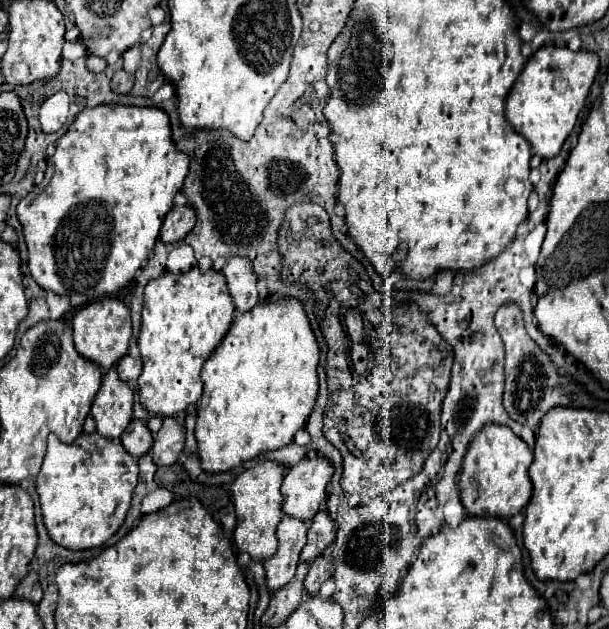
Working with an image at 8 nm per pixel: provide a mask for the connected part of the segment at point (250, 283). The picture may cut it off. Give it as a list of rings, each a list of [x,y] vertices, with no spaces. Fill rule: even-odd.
[[[233,256],[223,266],[221,274],[227,280],[227,288],[229,288],[229,294],[233,298],[237,312],[247,312],[259,302],[257,278],[253,274],[253,266],[249,260]]]

